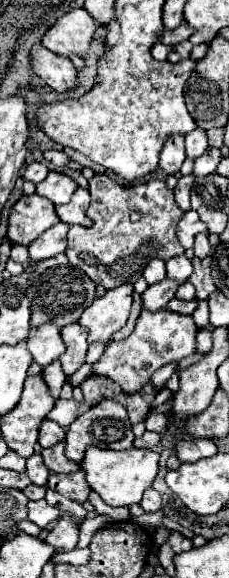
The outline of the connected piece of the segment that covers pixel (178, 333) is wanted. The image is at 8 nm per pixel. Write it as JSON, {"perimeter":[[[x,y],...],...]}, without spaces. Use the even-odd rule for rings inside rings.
{"perimeter":[[[143,310],[131,336],[119,342],[111,342],[111,346],[105,348],[101,360],[93,364],[93,374],[105,376],[117,382],[125,394],[135,394],[151,380],[151,374],[155,370],[159,370],[165,364],[179,362],[195,354],[197,352],[197,340],[195,340],[197,332],[199,328],[195,326],[191,316],[171,314],[169,310],[157,310],[157,314]]]}

